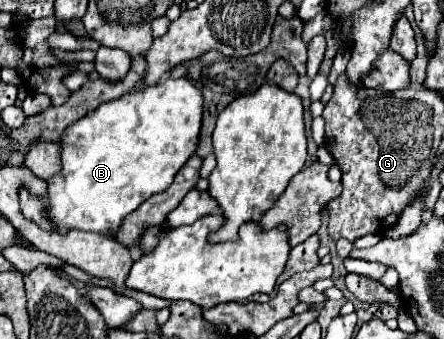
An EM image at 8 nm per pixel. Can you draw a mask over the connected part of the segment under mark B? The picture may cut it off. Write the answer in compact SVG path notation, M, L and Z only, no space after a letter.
M168 78L166 82L132 90L118 100L100 104L96 110L66 128L62 136L62 172L48 182L46 208L38 198L28 196L26 190L20 192L24 216L42 228L86 230L114 238L122 220L146 198L164 192L172 184L176 172L196 152L202 128L202 110L204 96L188 78Z

